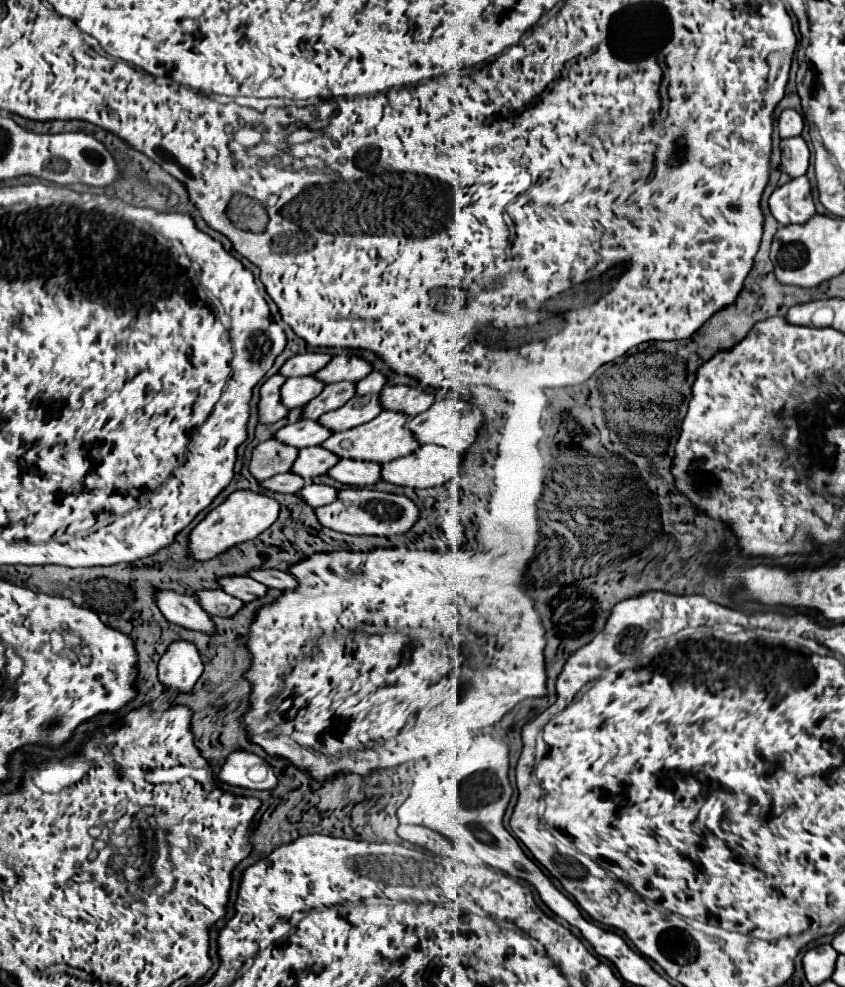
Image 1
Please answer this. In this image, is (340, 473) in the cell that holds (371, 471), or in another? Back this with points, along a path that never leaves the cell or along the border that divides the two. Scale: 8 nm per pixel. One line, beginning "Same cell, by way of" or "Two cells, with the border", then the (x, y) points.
Same cell, by way of (350, 478)

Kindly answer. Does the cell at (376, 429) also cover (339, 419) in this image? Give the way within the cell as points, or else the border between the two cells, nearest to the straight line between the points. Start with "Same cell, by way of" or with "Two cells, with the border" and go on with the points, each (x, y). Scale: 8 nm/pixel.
Two cells, with the border (334, 433), (344, 432), (345, 430), (366, 424), (377, 418), (384, 409)

